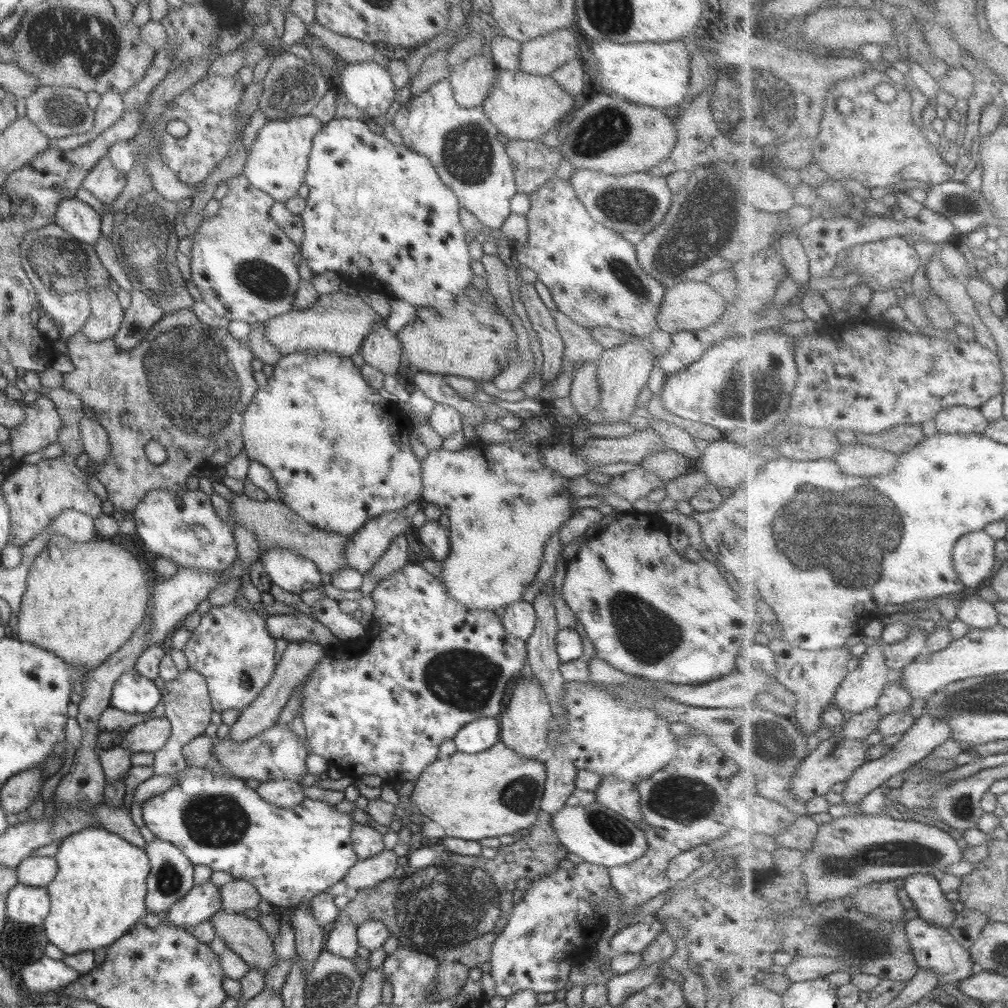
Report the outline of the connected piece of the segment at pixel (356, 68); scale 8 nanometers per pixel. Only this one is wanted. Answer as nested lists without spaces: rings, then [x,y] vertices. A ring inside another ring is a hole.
[[[375,62],[338,64],[345,97],[372,119],[385,116],[395,100],[395,84],[386,68]]]

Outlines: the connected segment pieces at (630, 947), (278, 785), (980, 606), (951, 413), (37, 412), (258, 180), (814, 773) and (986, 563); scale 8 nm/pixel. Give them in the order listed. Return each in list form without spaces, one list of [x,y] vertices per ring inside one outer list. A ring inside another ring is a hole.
[[[647,920],[622,927],[610,940],[610,948],[617,954],[641,953],[657,934],[664,931],[663,922]]]
[[[288,779],[260,782],[255,791],[268,802],[279,807],[291,807],[304,800],[303,786]]]
[[[977,594],[960,602],[958,614],[959,619],[973,629],[986,630],[1000,625],[998,608]]]
[[[956,406],[944,409],[936,422],[939,429],[946,434],[986,434],[991,422],[981,408]]]
[[[38,397],[34,402],[24,406],[23,421],[15,427],[9,428],[9,443],[12,448],[12,457],[19,461],[25,454],[38,452],[57,442],[58,433],[64,426],[54,402],[48,397]]]
[[[311,115],[268,121],[258,130],[258,137],[252,142],[243,175],[255,188],[268,194],[275,202],[285,203],[290,197],[296,197],[298,189],[304,184],[312,139],[324,126],[324,123]]]
[[[831,731],[820,748],[805,758],[793,776],[791,791],[800,802],[810,802],[813,798],[825,796],[832,792],[832,786],[838,782],[848,782],[854,773],[866,764],[868,760],[868,749],[870,745],[864,741],[846,739],[839,731]]]
[[[986,529],[965,534],[955,548],[955,565],[967,587],[981,588],[984,580],[988,580],[991,576],[994,577],[994,570],[996,570],[994,564],[996,562],[998,562],[996,538]]]

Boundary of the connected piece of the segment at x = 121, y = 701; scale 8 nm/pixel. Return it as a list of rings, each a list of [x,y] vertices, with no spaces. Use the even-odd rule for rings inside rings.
[[[132,669],[118,678],[112,687],[111,706],[130,714],[147,713],[161,698],[161,690],[154,685],[154,681]]]

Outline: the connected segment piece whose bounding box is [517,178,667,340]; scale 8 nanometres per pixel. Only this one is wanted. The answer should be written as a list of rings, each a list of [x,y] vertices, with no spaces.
[[[552,178],[529,195],[531,202],[527,218],[529,233],[526,244],[517,250],[523,271],[534,272],[544,283],[556,303],[557,309],[584,328],[609,326],[645,340],[659,329],[657,314],[667,287],[657,278],[640,268],[635,245],[626,241],[621,233],[596,222],[577,199],[569,180]]]

